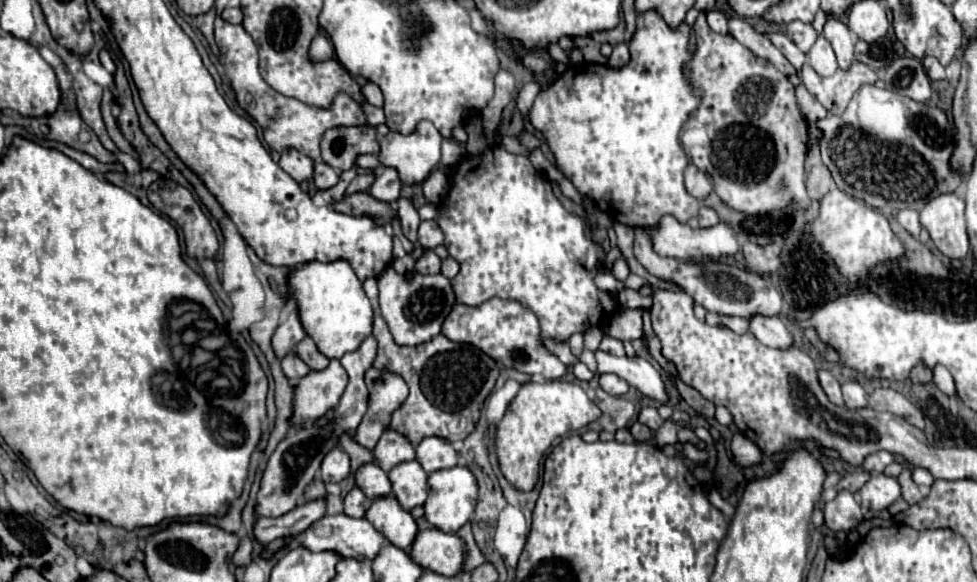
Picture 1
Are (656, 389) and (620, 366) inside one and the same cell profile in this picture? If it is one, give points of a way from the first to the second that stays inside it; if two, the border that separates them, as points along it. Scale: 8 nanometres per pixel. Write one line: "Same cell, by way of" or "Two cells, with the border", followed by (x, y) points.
Same cell, by way of (635, 368)

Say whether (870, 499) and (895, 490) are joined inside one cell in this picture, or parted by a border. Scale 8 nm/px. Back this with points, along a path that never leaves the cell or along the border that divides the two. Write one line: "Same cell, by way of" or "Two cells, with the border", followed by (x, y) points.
Same cell, by way of (885, 499)

